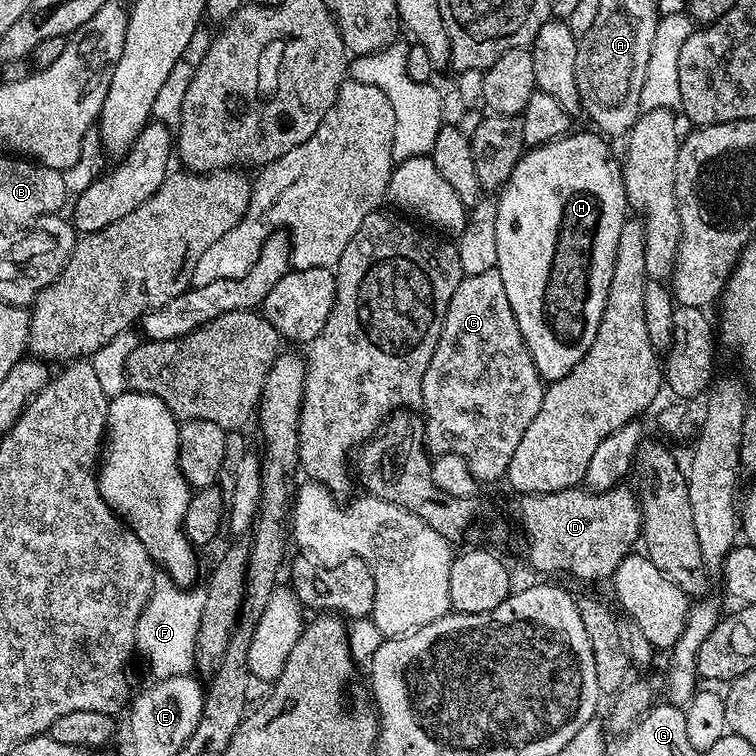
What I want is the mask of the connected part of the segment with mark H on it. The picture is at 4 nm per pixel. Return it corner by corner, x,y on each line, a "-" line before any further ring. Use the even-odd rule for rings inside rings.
569,131
567,136
559,136
549,144
528,148
514,166
510,178
505,182
496,200
498,258
495,269
502,274
502,282
506,285
506,298
510,298
510,310
514,310
514,318
518,322
518,330
522,330
522,338
530,350
530,358
538,370
540,379
545,382
566,378
566,374
570,374
570,370
574,370
574,366
582,362
586,350
590,350
594,334
598,334
598,326
602,322
602,310
606,306
606,294
610,290
610,278
614,274
618,234
622,234
622,226
630,212
628,195
624,189
624,169
621,161
617,157
616,160
612,157
612,152
608,149
609,141
595,131
592,131
593,133
576,131

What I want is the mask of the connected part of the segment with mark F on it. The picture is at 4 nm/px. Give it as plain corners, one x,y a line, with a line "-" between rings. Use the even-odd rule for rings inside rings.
163,570
157,571
150,602
146,602
136,627
136,652
144,655
156,680
186,676
193,671
198,626
202,622
202,606
206,606
203,587
181,586
174,583

